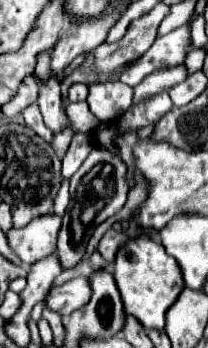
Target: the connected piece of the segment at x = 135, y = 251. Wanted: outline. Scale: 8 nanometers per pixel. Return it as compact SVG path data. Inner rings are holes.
M148 234L128 240L114 262L114 278L124 302L126 314L134 316L146 330L164 330L166 310L176 302L184 288L182 270L172 256L166 256L166 250L160 242L152 240Z

